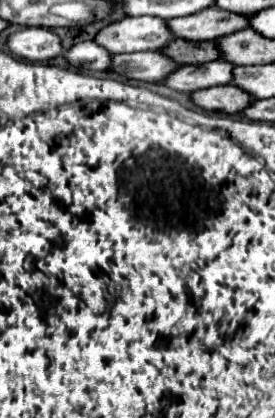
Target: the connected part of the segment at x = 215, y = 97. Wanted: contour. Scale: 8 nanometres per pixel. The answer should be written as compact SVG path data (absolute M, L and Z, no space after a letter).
M232 84L224 86L212 86L204 90L196 90L190 94L190 100L208 112L218 112L218 114L238 114L238 110L246 108L254 98L246 96L246 92L238 90Z

